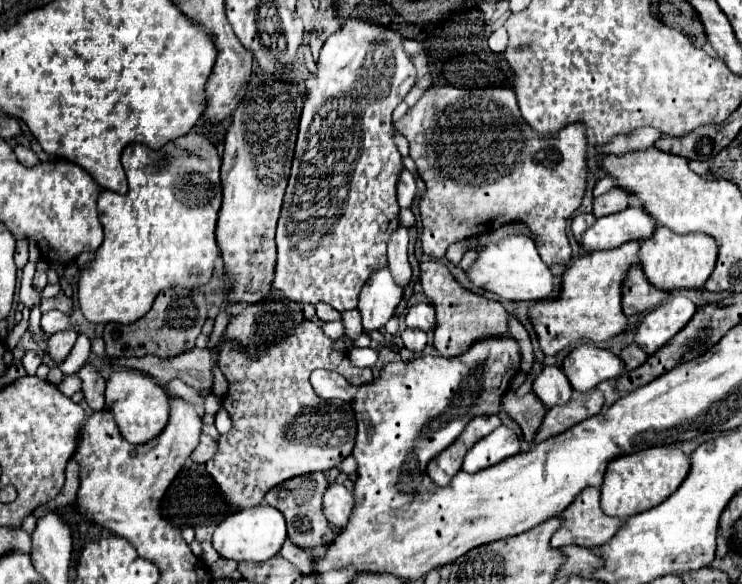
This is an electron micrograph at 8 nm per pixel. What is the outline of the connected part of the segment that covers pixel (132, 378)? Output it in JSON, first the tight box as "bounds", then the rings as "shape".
{"bounds":[106,370,170,444],"shape":[[[122,370],[114,372],[106,384],[106,408],[114,414],[122,436],[130,444],[146,444],[166,428],[170,418],[170,394],[148,374]]]}

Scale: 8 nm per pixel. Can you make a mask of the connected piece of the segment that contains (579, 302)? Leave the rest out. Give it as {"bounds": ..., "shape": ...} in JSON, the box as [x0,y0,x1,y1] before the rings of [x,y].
{"bounds":[528,242,640,356],"shape":[[[626,242],[614,250],[596,250],[572,260],[562,274],[562,290],[556,304],[534,302],[528,320],[538,336],[544,356],[556,356],[574,340],[606,342],[626,328],[628,318],[622,312],[622,280],[630,266],[638,264],[640,242]]]}

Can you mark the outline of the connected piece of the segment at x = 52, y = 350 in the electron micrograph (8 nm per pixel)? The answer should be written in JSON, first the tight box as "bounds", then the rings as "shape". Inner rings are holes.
{"bounds":[48,330,78,362],"shape":[[[64,330],[64,332],[52,334],[50,340],[48,340],[48,354],[50,354],[54,360],[62,362],[62,360],[70,354],[76,338],[78,338],[78,332],[76,332],[76,330]]]}

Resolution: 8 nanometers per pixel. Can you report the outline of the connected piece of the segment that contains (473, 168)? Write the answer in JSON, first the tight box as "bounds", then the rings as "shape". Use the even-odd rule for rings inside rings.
{"bounds":[396,86,586,266],"shape":[[[432,86],[428,88],[422,98],[416,102],[416,106],[412,106],[406,116],[396,124],[398,130],[408,136],[410,142],[410,158],[416,162],[418,174],[422,178],[424,174],[424,184],[426,190],[420,196],[420,216],[422,216],[422,248],[428,256],[432,258],[442,258],[448,250],[450,244],[466,240],[470,236],[478,236],[476,230],[480,230],[480,234],[488,234],[490,228],[498,228],[502,224],[510,224],[510,222],[524,222],[530,226],[532,234],[536,236],[536,246],[540,250],[540,258],[550,266],[550,264],[568,264],[570,262],[570,244],[566,238],[566,220],[580,208],[582,204],[582,196],[584,196],[584,188],[586,188],[586,134],[584,134],[584,126],[582,124],[568,124],[556,134],[552,136],[538,136],[534,134],[534,130],[526,124],[526,120],[520,114],[518,102],[516,102],[516,94],[512,88],[454,88],[454,86]]]}

